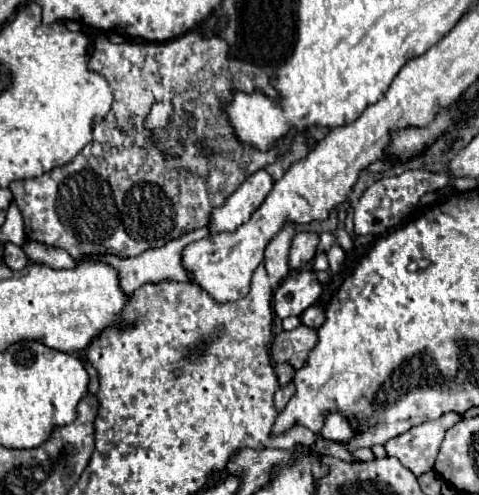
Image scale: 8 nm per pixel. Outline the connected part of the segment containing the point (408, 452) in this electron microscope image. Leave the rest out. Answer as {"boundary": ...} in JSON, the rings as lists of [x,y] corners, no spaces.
{"boundary":[[[445,413],[435,421],[427,421],[425,425],[413,427],[409,433],[393,437],[385,443],[385,449],[419,477],[433,469],[445,431],[457,425],[461,419],[461,413]]]}

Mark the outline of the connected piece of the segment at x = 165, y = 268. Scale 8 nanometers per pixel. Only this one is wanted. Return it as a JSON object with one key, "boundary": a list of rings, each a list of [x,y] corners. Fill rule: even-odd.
{"boundary":[[[207,227],[203,229],[195,229],[187,235],[181,235],[179,239],[173,239],[169,241],[167,245],[159,247],[159,249],[147,249],[145,253],[141,253],[139,257],[127,257],[127,259],[121,259],[121,257],[113,257],[113,255],[103,255],[105,261],[109,261],[111,265],[117,265],[119,273],[121,273],[121,287],[123,289],[139,289],[141,285],[145,285],[147,281],[159,281],[159,279],[171,279],[171,281],[187,281],[187,283],[193,283],[193,277],[185,271],[183,263],[181,263],[181,253],[183,249],[189,245],[189,243],[195,243],[199,239],[203,239],[205,235],[209,233]]]}

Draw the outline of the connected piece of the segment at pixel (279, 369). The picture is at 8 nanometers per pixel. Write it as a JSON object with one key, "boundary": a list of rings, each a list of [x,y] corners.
{"boundary":[[[279,363],[279,365],[275,365],[275,375],[277,375],[279,383],[281,383],[281,385],[285,385],[285,381],[291,381],[291,379],[293,379],[295,371],[293,371],[293,367],[291,367],[291,365]]]}

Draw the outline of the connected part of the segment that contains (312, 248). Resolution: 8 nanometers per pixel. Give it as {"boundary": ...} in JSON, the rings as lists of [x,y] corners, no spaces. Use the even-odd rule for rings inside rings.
{"boundary":[[[301,231],[295,235],[293,245],[291,245],[291,255],[289,255],[289,265],[291,269],[305,269],[309,261],[315,257],[319,245],[319,233],[317,231]]]}

